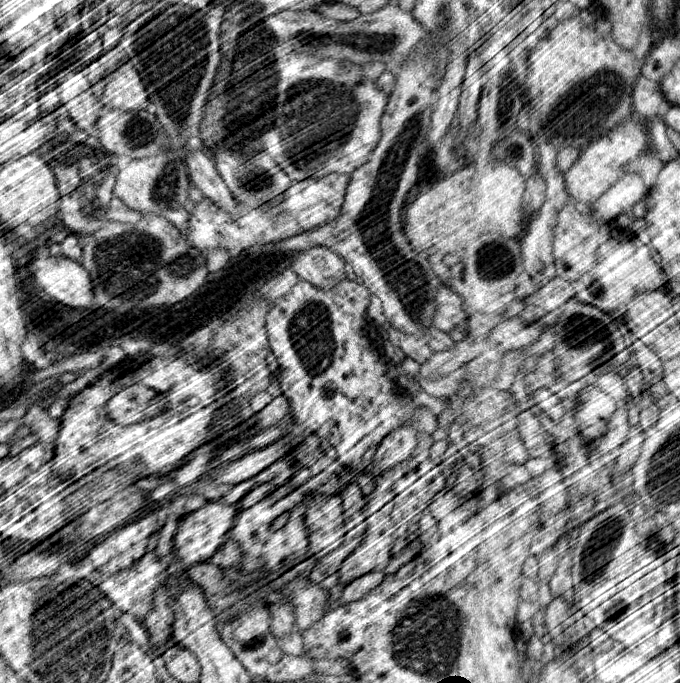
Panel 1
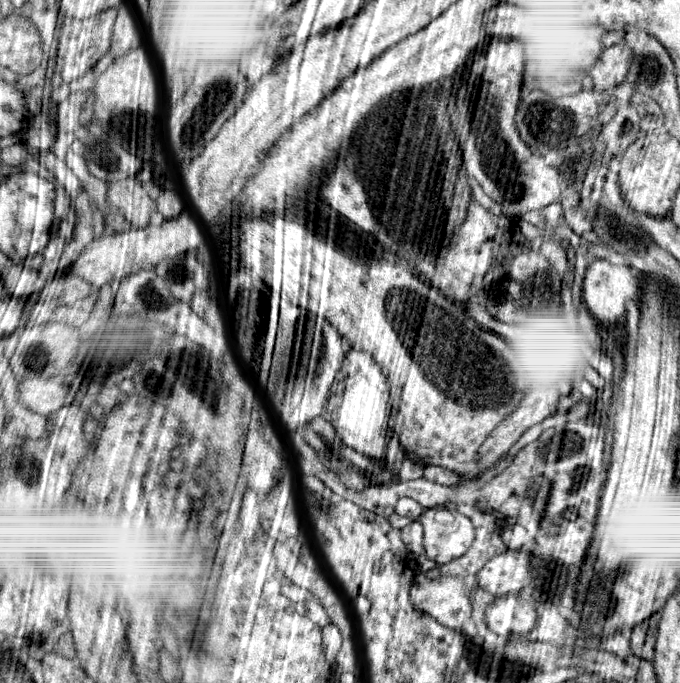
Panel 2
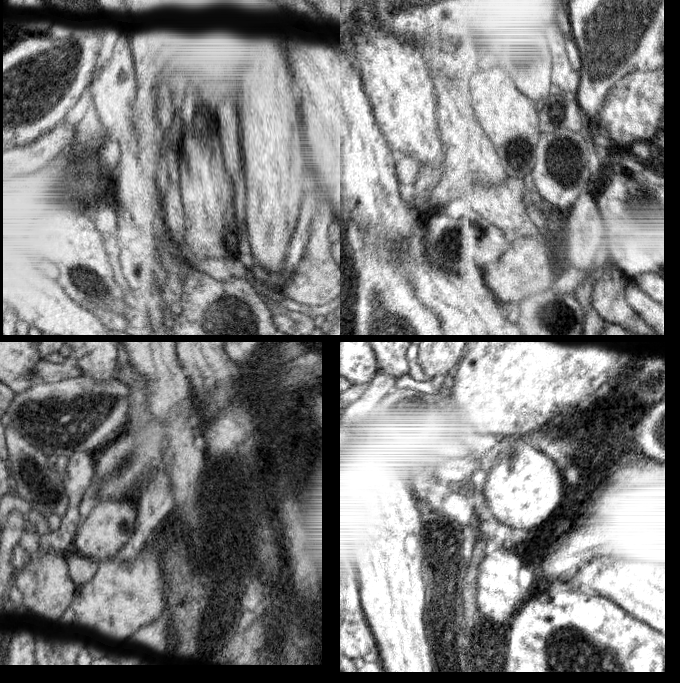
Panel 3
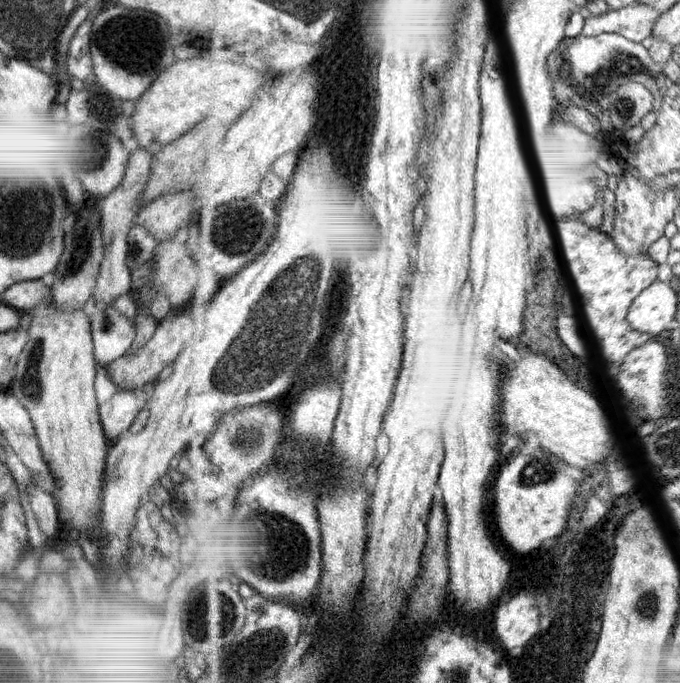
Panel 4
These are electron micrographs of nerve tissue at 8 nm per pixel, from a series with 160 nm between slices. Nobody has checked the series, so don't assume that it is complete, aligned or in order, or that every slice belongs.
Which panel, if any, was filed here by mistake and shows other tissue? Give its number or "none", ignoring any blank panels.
none

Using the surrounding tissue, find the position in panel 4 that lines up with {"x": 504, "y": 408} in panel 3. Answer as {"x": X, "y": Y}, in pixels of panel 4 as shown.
{"x": 536, "y": 431}

